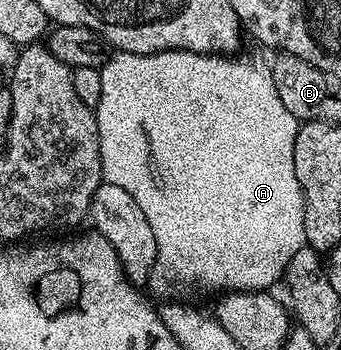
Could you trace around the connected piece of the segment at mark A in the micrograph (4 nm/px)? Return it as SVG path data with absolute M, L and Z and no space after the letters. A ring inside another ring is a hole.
M117 51L106 58L99 68L103 81L103 94L95 109L99 129L99 153L101 154L101 173L104 182L119 185L123 193L135 197L135 205L143 209L151 229L155 233L157 260L148 281L150 288L165 291L176 283L185 287L206 287L216 293L231 291L263 291L272 288L272 283L282 282L287 265L299 249L306 246L303 229L305 195L301 192L299 177L295 177L295 137L299 121L279 101L273 77L268 66L252 63L249 59L235 59L224 54L200 55L194 51L156 51L150 55Z

